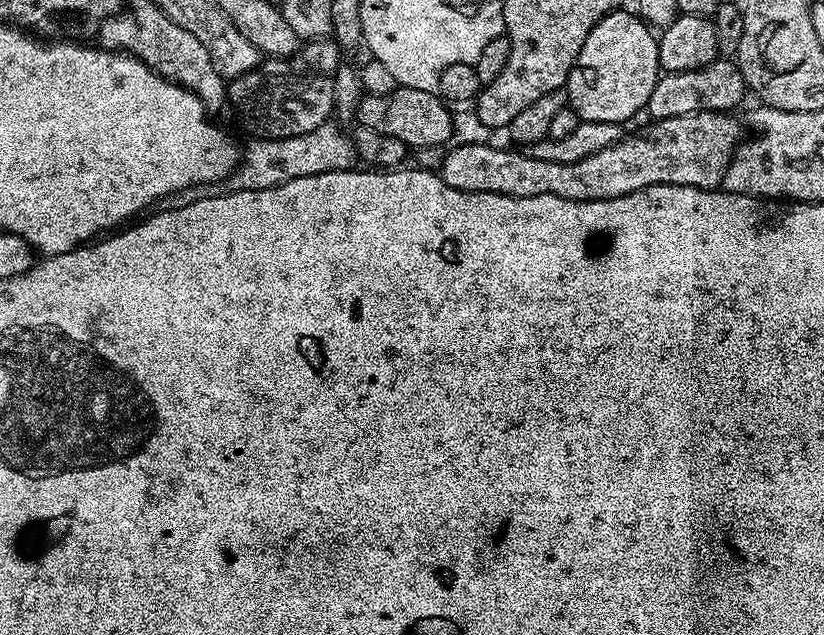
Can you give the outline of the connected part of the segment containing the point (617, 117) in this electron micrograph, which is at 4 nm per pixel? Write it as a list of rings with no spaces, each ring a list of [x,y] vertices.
[[[628,11],[606,14],[606,18],[590,30],[570,70],[566,85],[568,102],[581,121],[623,125],[624,120],[647,109],[650,90],[654,90],[662,75],[657,33],[635,11]]]

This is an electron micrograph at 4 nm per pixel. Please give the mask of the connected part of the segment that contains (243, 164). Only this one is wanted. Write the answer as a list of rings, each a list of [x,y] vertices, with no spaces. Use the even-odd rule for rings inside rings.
[[[329,122],[310,130],[310,134],[298,134],[281,140],[253,139],[249,148],[245,147],[242,159],[235,172],[228,177],[226,184],[233,192],[242,190],[266,190],[294,178],[324,178],[333,172],[348,172],[352,163],[357,163],[358,153],[353,137],[339,132]]]

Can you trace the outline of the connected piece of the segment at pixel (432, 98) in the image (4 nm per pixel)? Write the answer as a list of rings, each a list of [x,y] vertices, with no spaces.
[[[398,86],[385,96],[365,95],[359,104],[358,124],[361,128],[369,128],[383,136],[398,138],[398,142],[402,142],[409,150],[440,148],[447,145],[447,140],[452,136],[453,109],[443,102],[437,93]]]

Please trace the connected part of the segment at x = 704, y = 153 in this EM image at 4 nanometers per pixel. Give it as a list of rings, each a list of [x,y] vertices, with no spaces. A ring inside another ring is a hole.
[[[699,112],[657,120],[649,123],[649,128],[641,136],[625,135],[606,146],[606,150],[598,150],[598,154],[590,154],[590,158],[569,164],[546,162],[531,154],[524,153],[523,156],[520,153],[523,151],[511,147],[460,144],[443,153],[438,175],[454,190],[518,198],[557,196],[567,200],[605,200],[659,184],[716,190],[721,187],[724,171],[742,140],[740,124],[734,117],[727,112]]]

